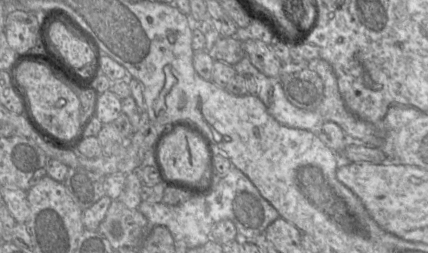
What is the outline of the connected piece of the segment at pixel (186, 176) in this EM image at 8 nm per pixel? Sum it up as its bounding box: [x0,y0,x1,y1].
[158,128,212,188]

